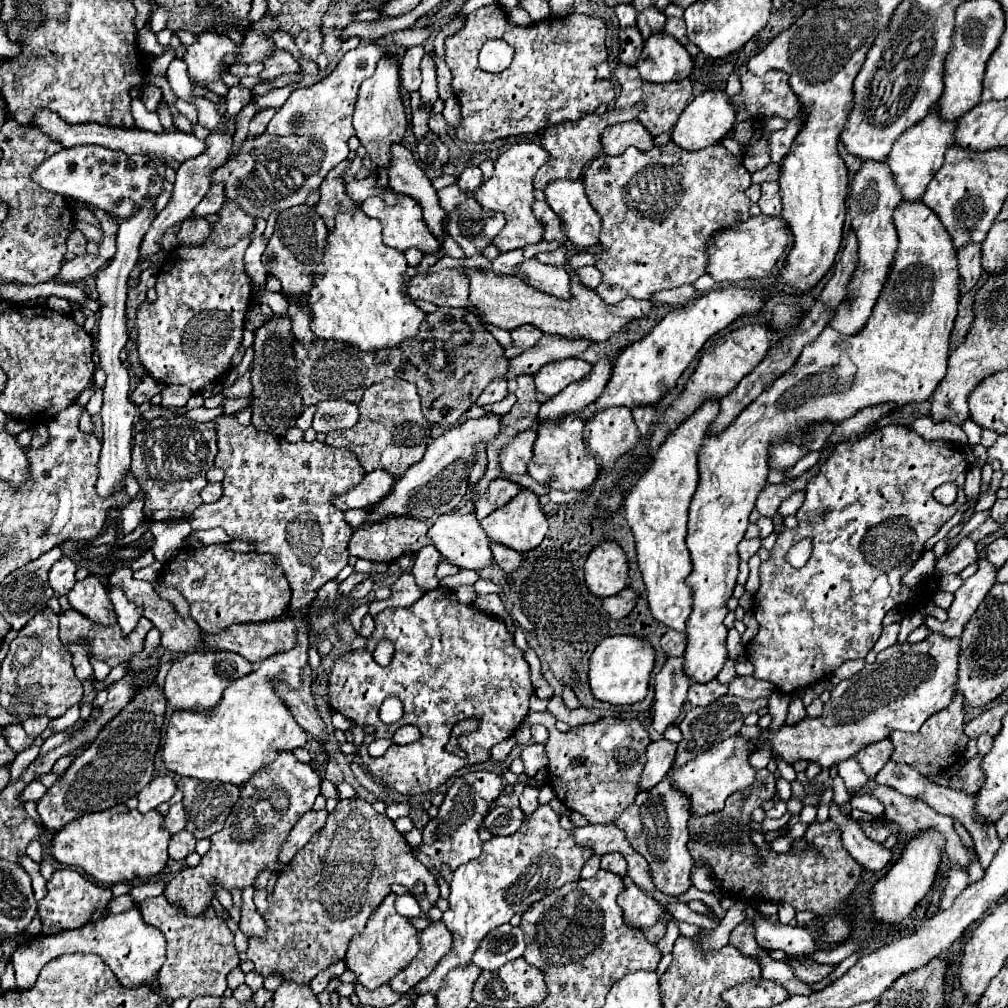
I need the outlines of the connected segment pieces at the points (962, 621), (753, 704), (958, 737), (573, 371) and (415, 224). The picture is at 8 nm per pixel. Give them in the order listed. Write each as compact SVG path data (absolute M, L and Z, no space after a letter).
M988 558L978 560L978 572L964 580L964 586L956 590L954 602L948 608L948 620L938 622L932 618L926 618L926 626L934 632L940 632L944 638L958 638L966 626L966 622L972 618L972 614L978 610L980 602L986 598L988 590L992 588L996 580L996 568L988 562Z
M726 694L724 698L720 698L720 702L714 702L712 706L706 706L704 710L700 708L692 708L684 720L678 724L678 728L682 730L682 740L678 742L678 754L676 754L676 766L684 766L684 762L692 760L696 754L702 754L704 750L708 750L708 746L712 746L712 742L720 742L728 736L738 734L738 730L744 724L744 718L752 712L758 712L762 708L768 707L767 698L759 698L756 700L742 700L736 696Z
M956 692L952 702L944 710L932 714L922 724L922 730L918 734L892 732L890 740L894 744L894 754L892 754L894 762L912 766L924 776L944 772L948 766L952 766L956 760L960 760L962 754L966 752L968 736L964 734L964 696L960 692Z
M568 358L560 362L548 362L534 374L536 390L546 394L548 398L562 392L568 384L582 380L592 370L592 364L580 358Z
M378 194L378 196L370 196L362 202L362 210L370 216L370 218L376 218L382 222L382 236L384 236L384 244L386 246L392 246L400 252L408 250L408 248L418 248L422 250L424 254L436 254L440 248L438 248L438 242L436 238L432 238L432 234L428 232L428 228L424 226L424 220L422 220L422 208L416 200L412 200L410 196L406 194L398 194L396 198L396 206L388 206L384 202L384 198Z

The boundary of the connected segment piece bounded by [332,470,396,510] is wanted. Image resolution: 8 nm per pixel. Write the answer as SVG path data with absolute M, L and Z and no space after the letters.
M374 470L374 472L366 474L366 478L352 490L346 490L340 496L332 496L332 504L338 510L372 506L372 502L378 502L380 498L384 498L384 494L388 494L394 480L396 478L384 474L382 470Z

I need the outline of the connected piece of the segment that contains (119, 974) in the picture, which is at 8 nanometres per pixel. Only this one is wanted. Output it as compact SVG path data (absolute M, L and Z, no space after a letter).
M136 908L122 914L110 914L102 920L88 922L74 930L62 930L52 936L36 936L28 946L20 946L12 956L12 964L16 970L16 988L30 988L36 982L40 970L50 960L68 952L98 954L110 966L110 970L124 988L138 988L144 984L152 984L156 974L160 972L166 954L166 940L154 926L148 926L142 920Z

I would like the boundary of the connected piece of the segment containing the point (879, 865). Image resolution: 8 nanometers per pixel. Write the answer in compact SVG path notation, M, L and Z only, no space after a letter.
M838 804L830 806L830 820L834 820L840 828L842 828L842 842L844 848L850 852L850 856L862 864L866 870L872 872L880 872L882 868L886 868L892 860L892 850L884 848L882 844L870 840L860 824L856 820L852 820L852 816L844 816L838 810Z

